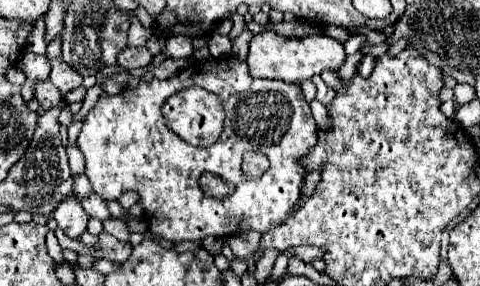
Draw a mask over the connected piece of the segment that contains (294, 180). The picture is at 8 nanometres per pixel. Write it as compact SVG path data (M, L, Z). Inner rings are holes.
M234 57L224 59L208 59L208 61L196 61L182 73L158 81L152 79L150 83L140 83L138 87L128 87L118 95L106 95L102 93L96 101L94 109L84 117L82 131L78 135L78 147L82 155L86 157L86 177L90 179L94 193L98 193L104 199L116 201L126 191L138 193L138 203L142 205L144 213L148 213L148 229L172 243L180 241L200 241L208 235L224 237L234 235L242 231L258 231L266 233L274 227L278 227L288 211L294 207L294 203L300 197L300 185L304 181L302 167L298 163L298 157L308 153L308 149L316 143L316 121L310 113L310 105L304 101L300 85L288 85L284 81L269 79L254 79L250 75L250 69L244 61L238 61ZM184 87L204 87L212 93L216 93L222 99L224 111L226 111L226 123L224 131L218 139L218 143L210 147L194 147L188 145L184 139L180 139L174 131L168 131L168 127L162 123L162 107L168 97L178 93ZM246 151L264 153L270 161L270 169L258 177L248 179L242 173L242 155ZM204 173L216 173L226 183L232 183L236 189L234 193L224 199L202 199L202 191L198 187L198 177Z

